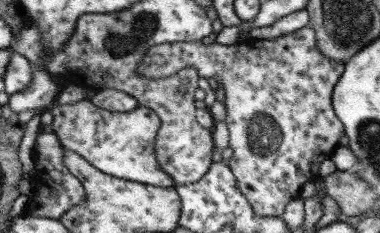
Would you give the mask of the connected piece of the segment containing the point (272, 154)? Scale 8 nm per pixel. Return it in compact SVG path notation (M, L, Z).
M309 24L275 39L250 38L233 45L217 42L204 45L201 40L164 43L150 47L145 54L138 66L141 78L164 79L189 66L197 69L200 78L216 79L222 86L226 94L228 145L233 150L226 163L237 178L240 193L258 216L281 217L286 205L300 198L302 186L318 176L320 164L331 158L340 146L338 140L345 136L332 104L332 92L344 73L344 63L322 56L315 30Z

